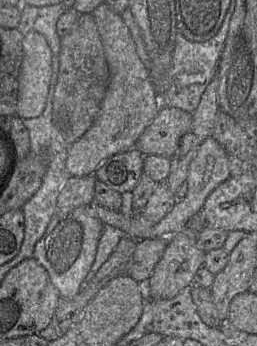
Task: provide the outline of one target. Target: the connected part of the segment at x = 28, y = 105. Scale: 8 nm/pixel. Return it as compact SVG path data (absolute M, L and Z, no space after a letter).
M31 30L22 42L16 116L21 119L36 118L43 113L51 75L50 46L42 34Z

